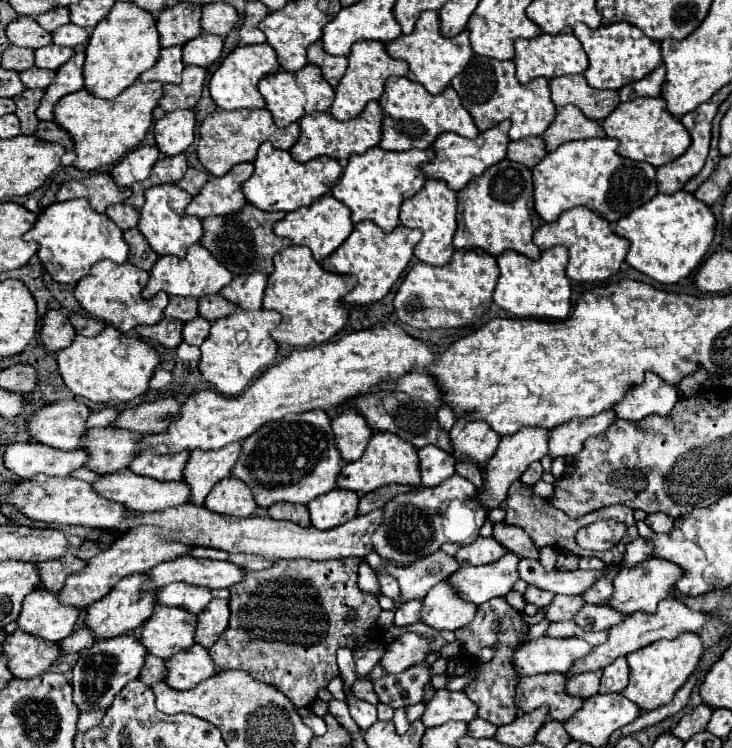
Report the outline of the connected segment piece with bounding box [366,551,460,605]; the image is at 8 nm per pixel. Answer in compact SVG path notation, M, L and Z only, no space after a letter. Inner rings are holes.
M436 551L420 561L416 561L412 567L394 567L394 565L386 565L382 561L380 555L370 553L366 555L366 563L372 569L380 569L386 571L390 575L394 575L400 583L400 597L398 597L398 605L412 601L412 599L424 599L426 593L438 585L440 581L446 579L446 575L452 575L460 565L456 563L456 559L452 555L446 555L444 551Z

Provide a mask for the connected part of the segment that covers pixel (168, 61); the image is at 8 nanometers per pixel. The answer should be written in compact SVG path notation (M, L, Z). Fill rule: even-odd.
M168 47L160 51L156 65L140 75L140 81L160 81L160 83L180 83L180 73L184 69L182 63L182 47Z

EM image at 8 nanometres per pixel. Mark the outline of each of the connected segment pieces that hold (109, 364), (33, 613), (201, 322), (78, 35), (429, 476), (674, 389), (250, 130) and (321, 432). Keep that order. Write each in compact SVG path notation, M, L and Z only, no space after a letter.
M108 325L96 337L76 335L72 345L56 353L58 373L64 379L64 385L74 393L94 403L110 401L132 401L148 389L148 381L156 371L160 359L158 353L146 345L142 339L126 337L116 327Z
M36 589L22 601L22 611L18 617L18 629L38 639L58 643L68 637L74 629L80 611L76 607L64 607L56 593L46 589Z
M196 317L196 319L188 321L188 323L184 323L182 337L184 337L184 341L186 341L186 343L200 347L200 345L202 345L202 341L206 339L208 331L210 331L210 323L208 323L206 319L202 319L202 317Z
M72 23L62 25L62 27L58 27L58 29L52 33L52 43L54 43L54 45L76 47L76 45L82 45L82 43L86 43L86 41L88 41L86 29L76 27L76 25L72 25Z
M426 445L418 449L418 457L420 457L420 477L424 487L434 487L454 475L456 461L450 453L442 451L440 447Z
M646 373L642 385L632 387L618 405L612 407L616 419L640 421L650 413L668 415L678 401L678 385L670 385L654 373Z
M238 109L238 111L214 111L210 113L202 125L198 127L198 161L206 167L208 173L222 177L228 173L236 163L254 161L260 143L270 141L276 149L290 149L300 137L300 125L290 123L288 127L276 127L268 109Z
M306 411L266 423L254 431L250 439L244 439L242 455L232 467L230 477L240 479L250 487L258 507L270 507L280 501L306 505L336 487L336 477L342 465L344 461L334 445L330 417L324 411Z

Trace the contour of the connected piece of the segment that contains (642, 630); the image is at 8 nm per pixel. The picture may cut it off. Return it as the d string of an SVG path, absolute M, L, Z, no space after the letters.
M666 597L662 599L662 603L658 603L654 613L648 611L634 611L630 613L624 621L620 621L618 625L612 625L608 629L608 639L602 645L596 645L590 655L586 655L586 659L578 659L578 663L574 663L574 671L568 671L566 677L572 675L580 675L580 673L588 673L588 671L598 671L604 669L606 665L610 665L616 657L620 655L628 655L632 651L638 651L642 647L646 647L648 643L654 643L658 639L676 639L682 633L696 633L710 617L704 613L696 613L690 611L686 605L682 605L682 601L674 599L674 597Z

